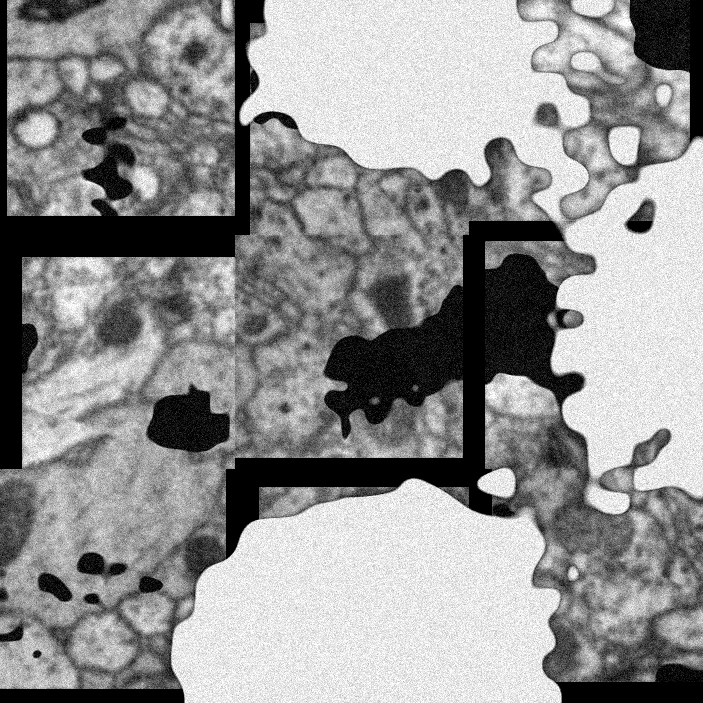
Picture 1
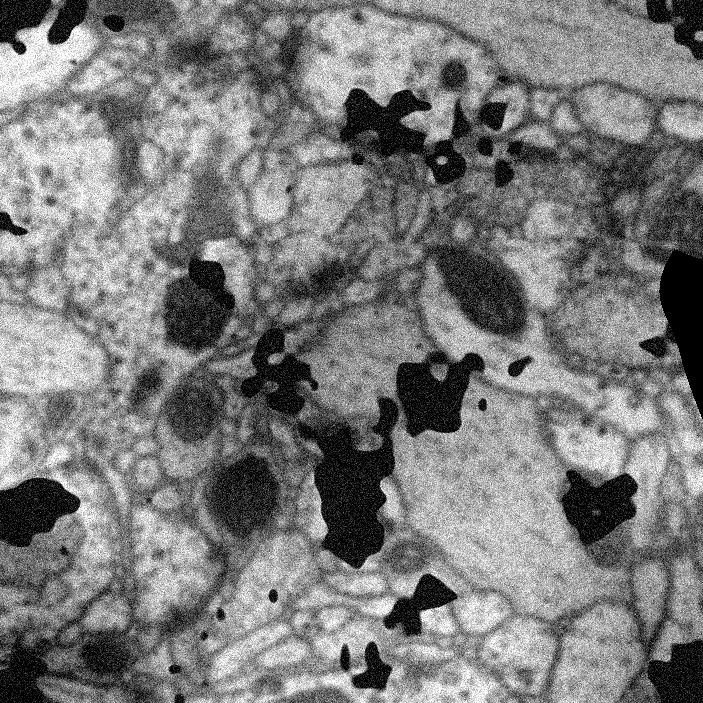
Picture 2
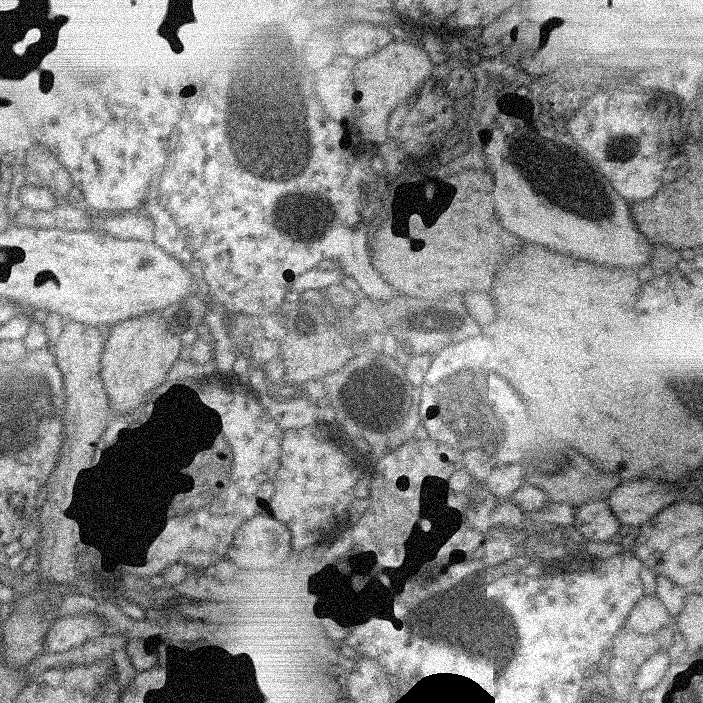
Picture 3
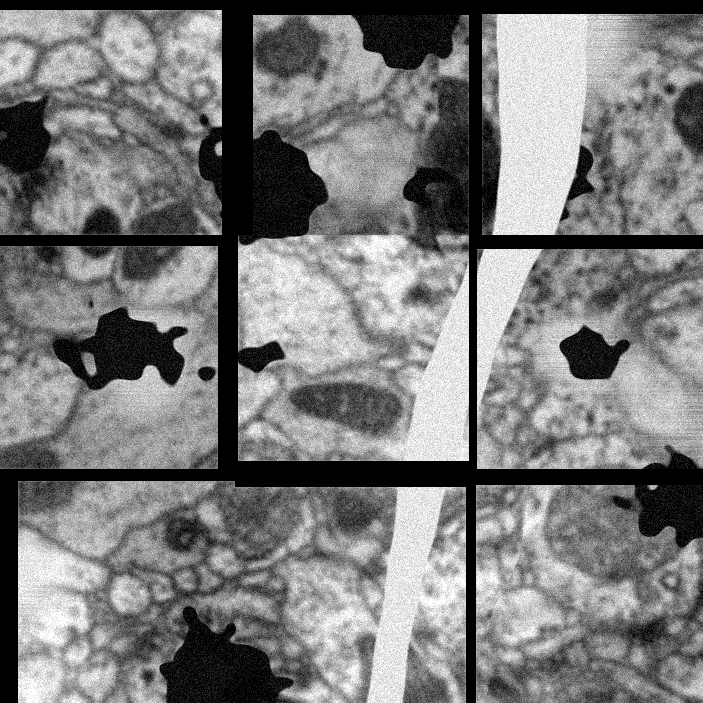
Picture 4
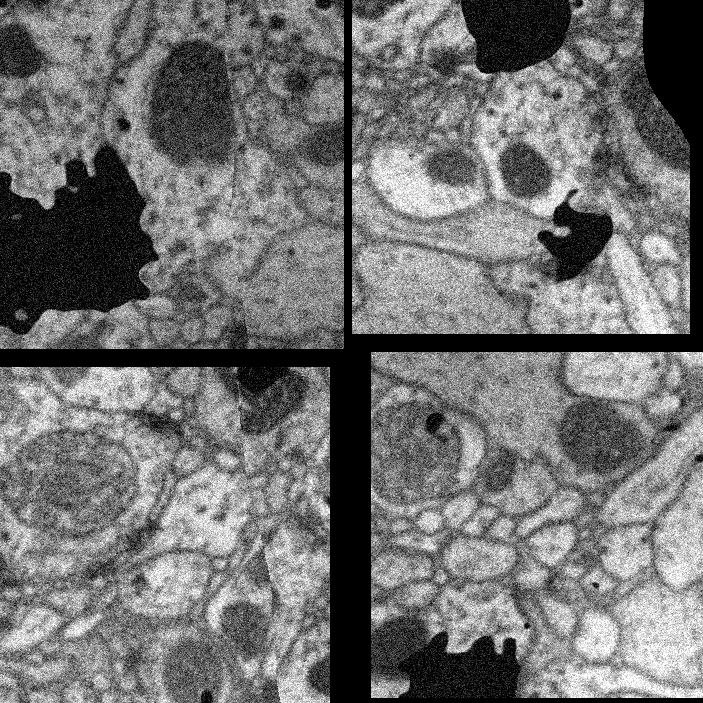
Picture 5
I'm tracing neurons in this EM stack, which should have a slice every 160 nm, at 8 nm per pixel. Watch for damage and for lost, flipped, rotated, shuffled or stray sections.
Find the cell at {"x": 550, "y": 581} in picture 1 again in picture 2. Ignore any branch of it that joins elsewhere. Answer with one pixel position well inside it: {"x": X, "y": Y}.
{"x": 112, "y": 613}

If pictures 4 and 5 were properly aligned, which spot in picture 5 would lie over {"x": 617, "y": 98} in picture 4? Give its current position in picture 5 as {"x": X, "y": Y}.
{"x": 103, "y": 44}

